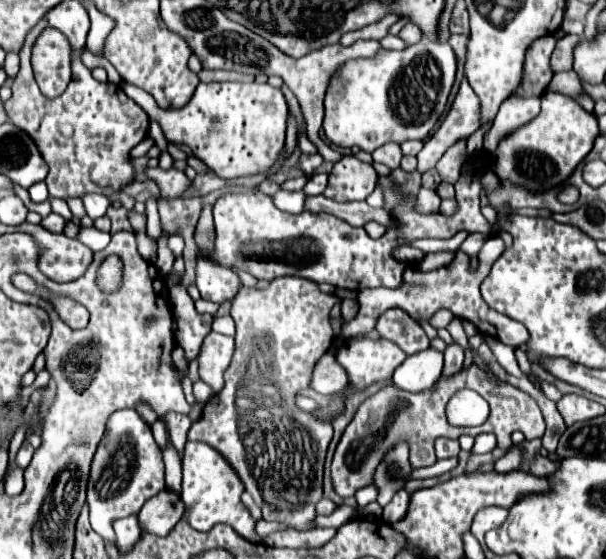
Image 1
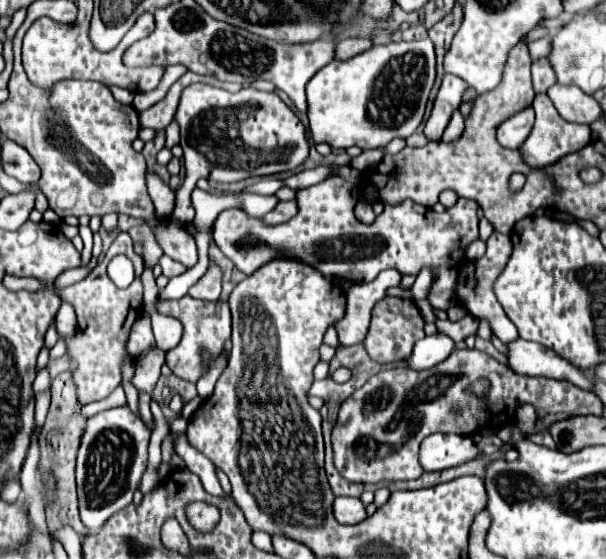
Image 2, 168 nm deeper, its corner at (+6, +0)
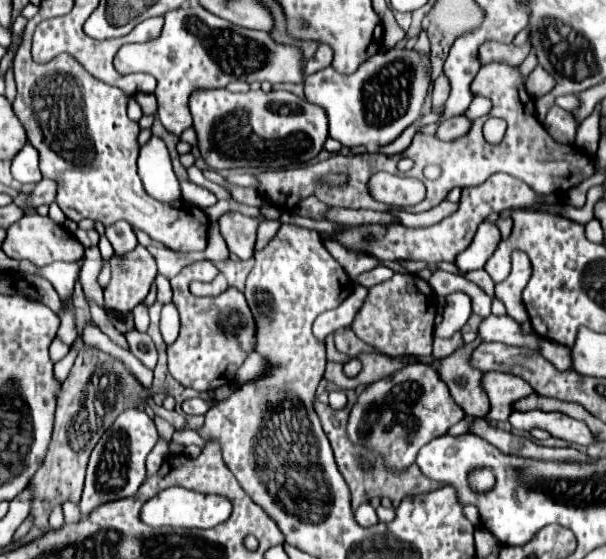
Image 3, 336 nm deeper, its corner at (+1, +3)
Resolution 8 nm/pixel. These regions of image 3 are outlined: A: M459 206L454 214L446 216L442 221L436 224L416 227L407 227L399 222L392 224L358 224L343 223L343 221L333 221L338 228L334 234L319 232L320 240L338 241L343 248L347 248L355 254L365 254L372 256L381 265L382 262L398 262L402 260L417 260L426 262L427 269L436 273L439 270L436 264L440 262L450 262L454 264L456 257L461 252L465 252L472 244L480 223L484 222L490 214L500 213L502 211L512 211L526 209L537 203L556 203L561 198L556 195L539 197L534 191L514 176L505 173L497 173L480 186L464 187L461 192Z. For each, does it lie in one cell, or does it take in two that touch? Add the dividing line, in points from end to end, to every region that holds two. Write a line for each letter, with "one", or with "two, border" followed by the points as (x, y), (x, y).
A: one

